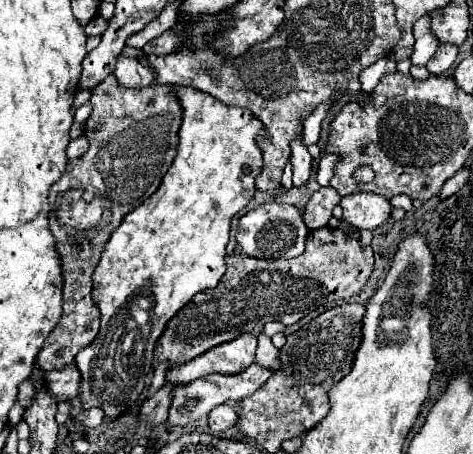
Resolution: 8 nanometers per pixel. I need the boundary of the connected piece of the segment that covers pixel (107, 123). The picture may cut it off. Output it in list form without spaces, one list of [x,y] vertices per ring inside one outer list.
[[[109,74],[97,84],[89,102],[93,112],[85,122],[85,136],[91,146],[81,158],[67,162],[63,178],[49,194],[49,228],[57,238],[65,286],[63,316],[37,356],[37,366],[43,372],[63,370],[73,362],[77,350],[89,346],[89,342],[97,336],[99,310],[91,298],[91,274],[107,240],[125,214],[141,206],[159,188],[177,154],[177,134],[183,122],[183,108],[171,86],[163,88],[159,84],[151,84],[143,90],[123,88],[115,74]]]

